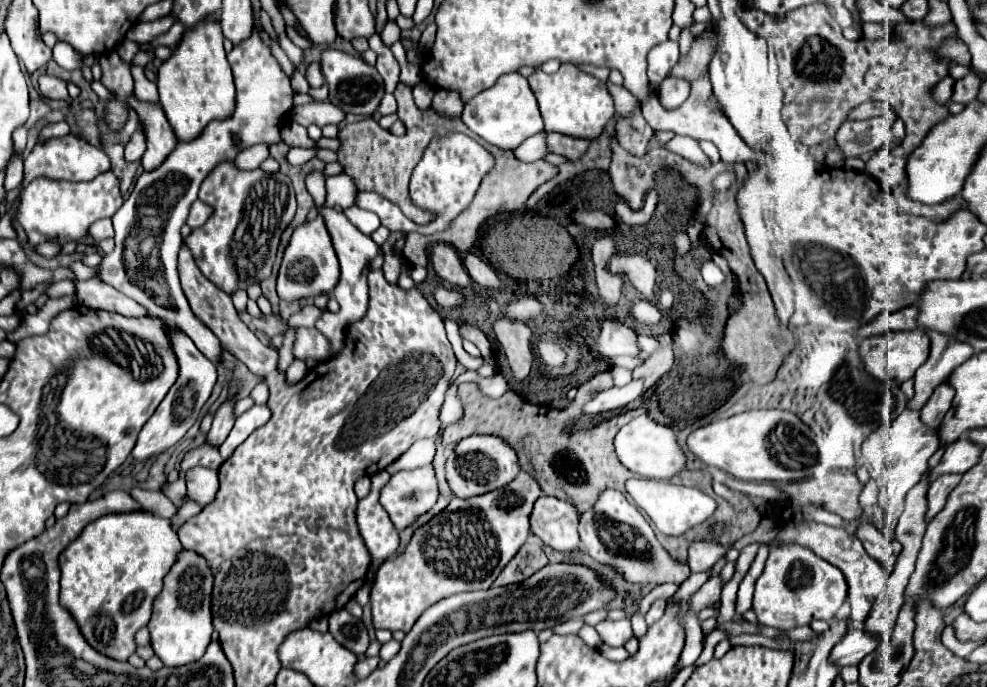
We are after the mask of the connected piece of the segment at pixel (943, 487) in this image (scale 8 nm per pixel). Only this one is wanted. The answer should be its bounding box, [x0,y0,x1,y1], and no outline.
[926,474,960,522]

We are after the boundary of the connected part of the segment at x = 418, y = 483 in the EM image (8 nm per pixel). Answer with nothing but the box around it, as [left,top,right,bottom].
[380,464,438,530]

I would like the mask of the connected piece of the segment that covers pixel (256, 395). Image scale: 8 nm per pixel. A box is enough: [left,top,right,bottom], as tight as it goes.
[250,382,269,404]

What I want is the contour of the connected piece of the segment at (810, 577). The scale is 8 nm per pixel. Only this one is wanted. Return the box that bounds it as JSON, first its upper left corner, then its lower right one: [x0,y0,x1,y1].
[752,544,846,630]

